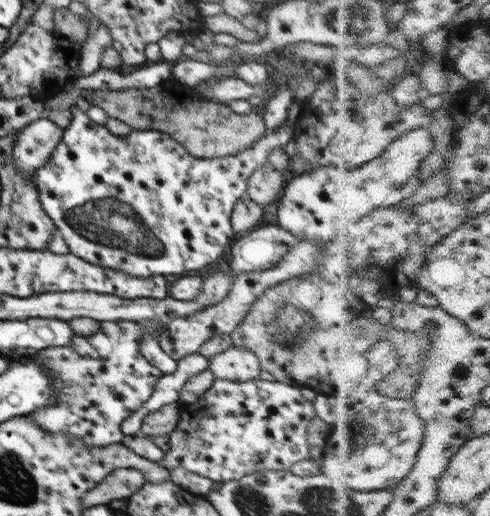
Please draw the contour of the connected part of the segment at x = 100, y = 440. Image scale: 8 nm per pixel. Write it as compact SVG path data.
M146 319L142 321L114 321L100 322L99 331L86 337L74 336L64 346L50 344L46 349L40 349L36 354L36 360L50 372L54 383L57 403L50 403L44 407L38 407L32 414L34 422L44 428L46 432L68 432L70 436L80 438L88 446L106 446L122 443L123 433L121 425L123 421L134 413L142 404L148 400L154 392L154 387L162 373L140 352L140 341L144 335L160 335L165 329L160 321Z

